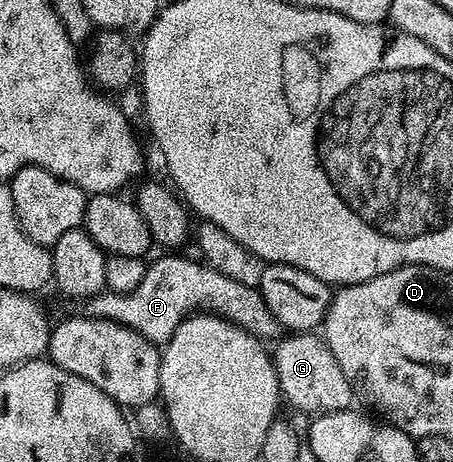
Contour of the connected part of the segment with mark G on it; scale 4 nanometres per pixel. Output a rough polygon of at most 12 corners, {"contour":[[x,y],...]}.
{"contour":[[319,334],[271,352],[283,402],[315,417],[354,396]]}

